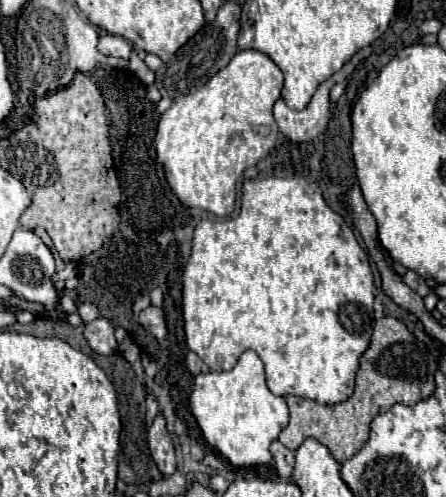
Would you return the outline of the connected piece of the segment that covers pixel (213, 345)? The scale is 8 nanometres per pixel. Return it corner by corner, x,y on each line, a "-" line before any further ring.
302,176
294,178
262,178
262,180
246,180
242,188
242,210
235,217
225,220
206,218
196,224
194,240
192,240
192,254
184,266
182,274
182,316
184,316
184,332
186,332
186,346
196,352
210,370
232,370
244,350
254,350
264,366
266,366
266,384
272,394
276,396
304,396
316,400
320,404
340,404
344,402
354,390
354,376
358,370
358,360
366,346
370,344
370,334
374,328
374,276
370,270
368,254
356,242
352,230
346,226
344,218
330,210
324,202
322,190
316,182
308,182

